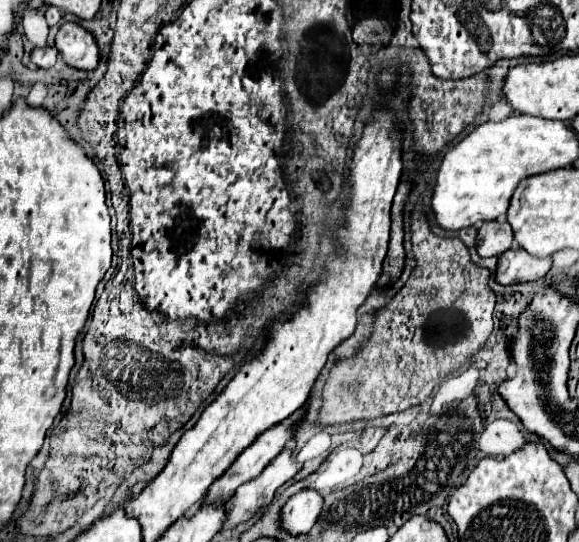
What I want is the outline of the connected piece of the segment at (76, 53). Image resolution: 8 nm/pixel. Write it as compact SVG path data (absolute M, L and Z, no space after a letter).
M65 23L59 27L57 39L55 39L57 49L63 55L63 61L81 71L93 71L97 69L99 63L99 47L95 37L83 29L77 23Z

